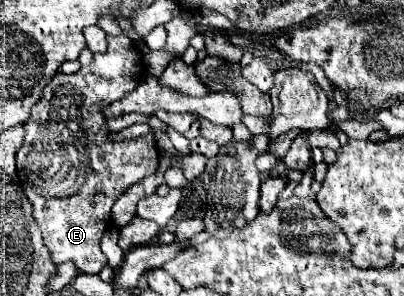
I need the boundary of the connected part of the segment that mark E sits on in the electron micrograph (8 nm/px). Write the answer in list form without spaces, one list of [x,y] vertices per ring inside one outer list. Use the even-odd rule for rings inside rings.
[[[120,33],[116,37],[108,35],[106,39],[108,39],[108,49],[104,53],[96,53],[90,65],[82,67],[72,75],[58,73],[50,79],[50,83],[44,87],[42,99],[32,107],[30,117],[24,123],[26,137],[16,155],[16,171],[20,175],[20,185],[24,187],[24,193],[32,203],[34,217],[42,231],[44,245],[52,255],[52,261],[54,263],[72,261],[82,273],[100,273],[100,269],[106,265],[106,257],[100,251],[100,239],[110,225],[112,219],[110,211],[116,199],[130,185],[138,183],[142,177],[152,175],[158,167],[158,147],[150,133],[120,143],[106,141],[108,129],[104,125],[106,119],[100,113],[100,109],[110,101],[118,99],[114,83],[120,83],[120,99],[122,99],[128,91],[132,91],[140,83],[144,69],[142,55],[136,51],[134,43],[126,33]]]

